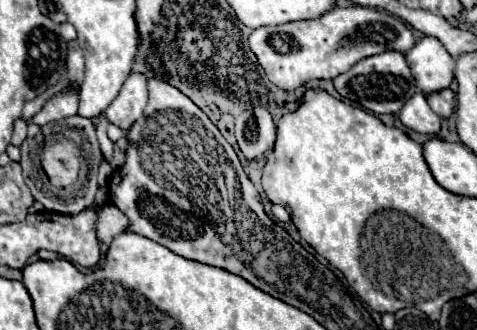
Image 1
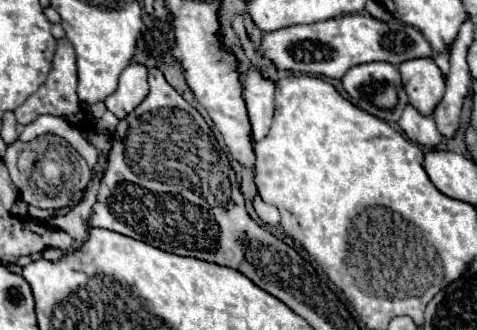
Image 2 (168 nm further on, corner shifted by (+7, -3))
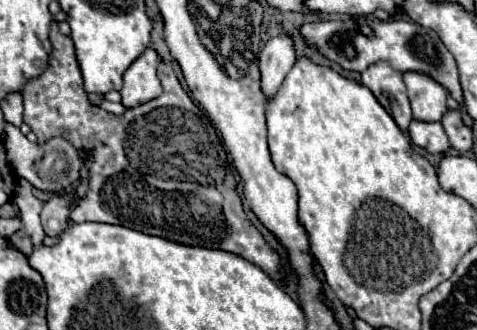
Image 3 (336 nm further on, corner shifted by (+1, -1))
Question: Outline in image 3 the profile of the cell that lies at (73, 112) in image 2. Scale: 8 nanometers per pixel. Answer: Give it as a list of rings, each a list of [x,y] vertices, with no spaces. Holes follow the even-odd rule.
[[[57,22],[51,24],[51,44],[53,52],[49,58],[49,68],[35,80],[29,80],[23,88],[23,102],[25,102],[25,116],[23,120],[31,126],[37,134],[39,142],[49,140],[51,136],[63,136],[73,146],[79,146],[85,156],[93,156],[91,166],[91,180],[89,192],[79,202],[79,206],[71,212],[73,222],[107,222],[107,224],[121,224],[143,234],[159,236],[171,242],[187,244],[187,246],[203,246],[225,250],[237,254],[251,264],[259,266],[271,280],[281,282],[285,278],[281,256],[273,250],[261,236],[261,232],[249,222],[243,212],[241,198],[235,188],[235,178],[227,160],[227,152],[221,146],[217,130],[213,128],[211,120],[205,112],[201,112],[189,94],[179,84],[173,68],[165,62],[159,62],[157,76],[163,84],[163,94],[151,102],[145,102],[137,108],[125,110],[125,114],[115,116],[105,112],[99,106],[93,106],[83,90],[83,76],[77,64],[73,40],[59,32]]]

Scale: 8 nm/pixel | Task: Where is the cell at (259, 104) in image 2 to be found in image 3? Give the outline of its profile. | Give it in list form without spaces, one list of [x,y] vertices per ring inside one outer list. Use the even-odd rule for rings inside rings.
[[[289,36],[271,38],[265,48],[259,52],[259,70],[261,70],[261,90],[265,98],[275,98],[279,86],[283,84],[287,72],[295,64],[293,40]]]

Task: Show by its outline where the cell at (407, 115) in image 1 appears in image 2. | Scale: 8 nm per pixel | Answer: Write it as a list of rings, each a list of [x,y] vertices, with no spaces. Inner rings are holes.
[[[407,106],[403,110],[403,116],[399,120],[401,130],[407,134],[407,138],[415,144],[427,146],[427,148],[435,148],[441,142],[441,134],[437,130],[437,124],[431,116],[423,116],[419,114],[413,106]]]

